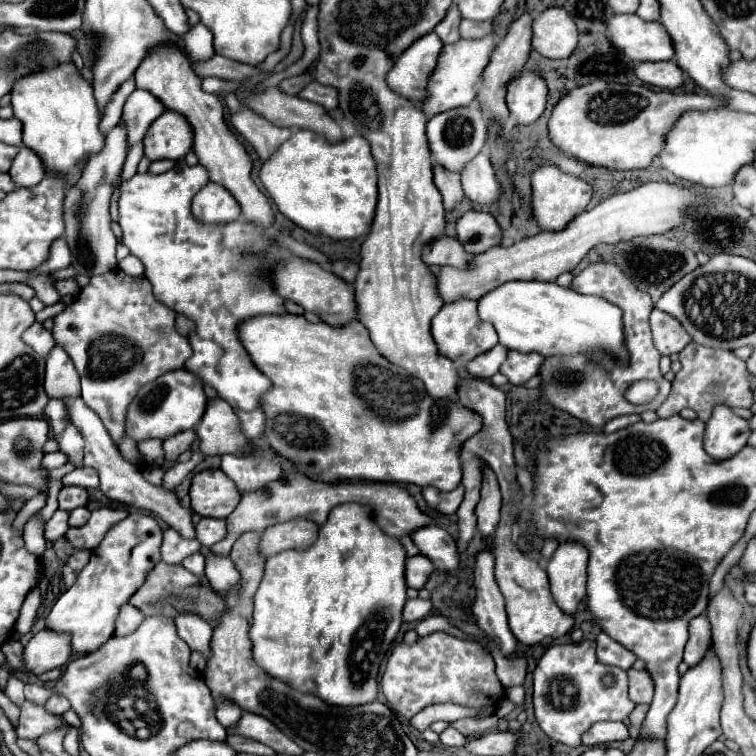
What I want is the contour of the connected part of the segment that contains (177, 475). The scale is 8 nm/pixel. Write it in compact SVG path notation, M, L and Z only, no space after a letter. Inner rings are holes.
M194 444L191 459L185 465L179 463L168 470L164 475L162 485L168 490L173 490L189 475L189 472L192 472L196 466L203 461L203 459L203 455L200 450L196 448L196 444Z

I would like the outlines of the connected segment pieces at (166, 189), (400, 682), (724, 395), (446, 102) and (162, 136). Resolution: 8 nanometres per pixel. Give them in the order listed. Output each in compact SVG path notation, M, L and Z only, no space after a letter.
M180 160L178 166L164 174L134 174L130 180L120 182L122 244L144 264L154 296L196 322L196 334L190 338L194 354L186 368L208 382L236 410L240 430L248 440L256 440L264 432L260 396L272 384L252 364L238 340L236 326L256 314L284 312L284 300L274 294L266 270L286 252L256 232L260 228L252 222L238 220L218 226L198 222L192 216L190 200L208 180L208 172L200 164L188 166Z
M434 632L418 638L414 644L398 642L386 662L380 686L388 706L406 720L410 720L422 708L440 702L484 708L484 716L490 716L494 714L498 698L502 694L502 684L494 668L496 666L492 656L484 652L480 644L460 640L446 632Z
M690 342L680 352L680 364L682 364L682 370L676 374L672 382L672 392L668 400L656 410L660 418L676 416L682 408L692 408L698 412L698 418L706 422L712 414L712 406L726 404L726 406L750 408L754 404L746 362L736 358L730 350L716 350L716 348L706 348Z
M486 34L484 38L460 38L454 44L446 44L438 56L438 66L428 82L428 100L420 106L426 116L440 114L444 110L452 110L458 106L466 106L476 98L476 84L482 78L484 68L490 62L490 54L494 50L494 34Z
M166 110L152 122L144 138L144 156L150 160L180 160L192 150L192 126L182 114Z

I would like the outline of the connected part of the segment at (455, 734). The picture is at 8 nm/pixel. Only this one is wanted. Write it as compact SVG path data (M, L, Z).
M446 728L442 734L440 734L440 742L444 746L462 746L464 744L464 736L456 730L456 728Z

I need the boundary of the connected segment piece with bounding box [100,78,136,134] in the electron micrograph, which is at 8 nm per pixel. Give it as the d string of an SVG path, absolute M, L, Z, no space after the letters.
M130 78L130 80L126 80L126 82L118 88L118 92L112 96L112 100L110 100L108 106L106 106L106 114L104 114L102 122L100 122L100 132L102 132L102 134L106 134L112 126L116 126L116 124L120 122L124 102L126 102L128 94L130 94L134 88L136 88L134 78Z

